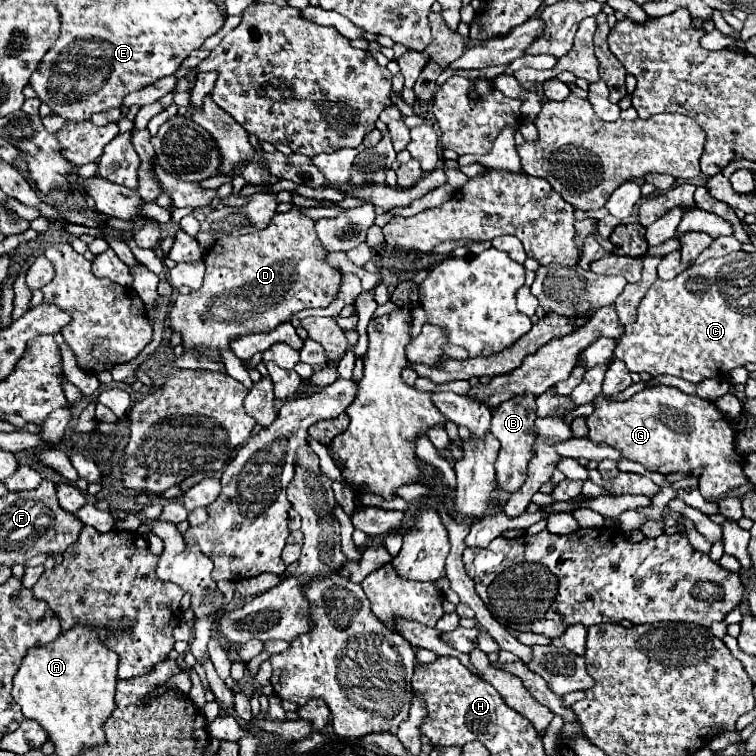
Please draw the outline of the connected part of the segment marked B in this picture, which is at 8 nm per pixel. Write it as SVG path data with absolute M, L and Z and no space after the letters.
M521 393L521 395L513 395L509 401L501 403L495 411L493 411L493 419L491 419L491 433L501 441L501 451L499 451L499 459L495 463L495 471L497 471L497 481L499 487L503 487L509 493L515 493L527 479L527 465L531 461L531 457L535 457L535 449L533 443L537 439L537 431L535 431L535 399L537 395L531 393Z

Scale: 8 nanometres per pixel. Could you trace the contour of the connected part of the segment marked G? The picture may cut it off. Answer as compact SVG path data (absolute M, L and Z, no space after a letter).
M667 385L643 389L625 403L607 401L605 395L599 395L595 403L595 413L587 417L587 437L595 445L605 443L627 459L661 473L703 469L699 491L705 499L717 499L719 495L727 495L731 489L749 483L743 473L745 459L735 451L737 433L715 403Z

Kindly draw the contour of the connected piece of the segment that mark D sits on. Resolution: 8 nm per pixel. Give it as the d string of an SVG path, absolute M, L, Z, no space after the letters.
M293 207L285 213L275 213L275 217L271 219L269 227L263 229L263 231L257 231L257 233L249 233L249 235L241 235L241 237L223 237L219 241L215 241L215 245L207 251L205 255L205 265L207 265L207 271L205 271L205 279L203 279L203 287L199 291L191 291L189 295L177 295L173 307L171 307L171 313L169 313L169 319L171 319L171 327L175 333L181 333L183 337L183 347L185 349L195 349L195 345L207 345L211 351L207 351L205 355L209 359L217 359L221 361L219 357L219 349L229 349L229 341L237 339L237 337L243 337L243 335L249 335L249 333L267 333L267 331L273 331L277 325L281 325L287 317L291 317L293 313L301 311L301 309L309 309L309 307L327 307L339 293L339 283L341 283L341 273L337 269L333 269L329 263L327 263L327 251L325 247L321 247L317 235L315 235L315 221L309 219L305 213L301 213L299 207Z

